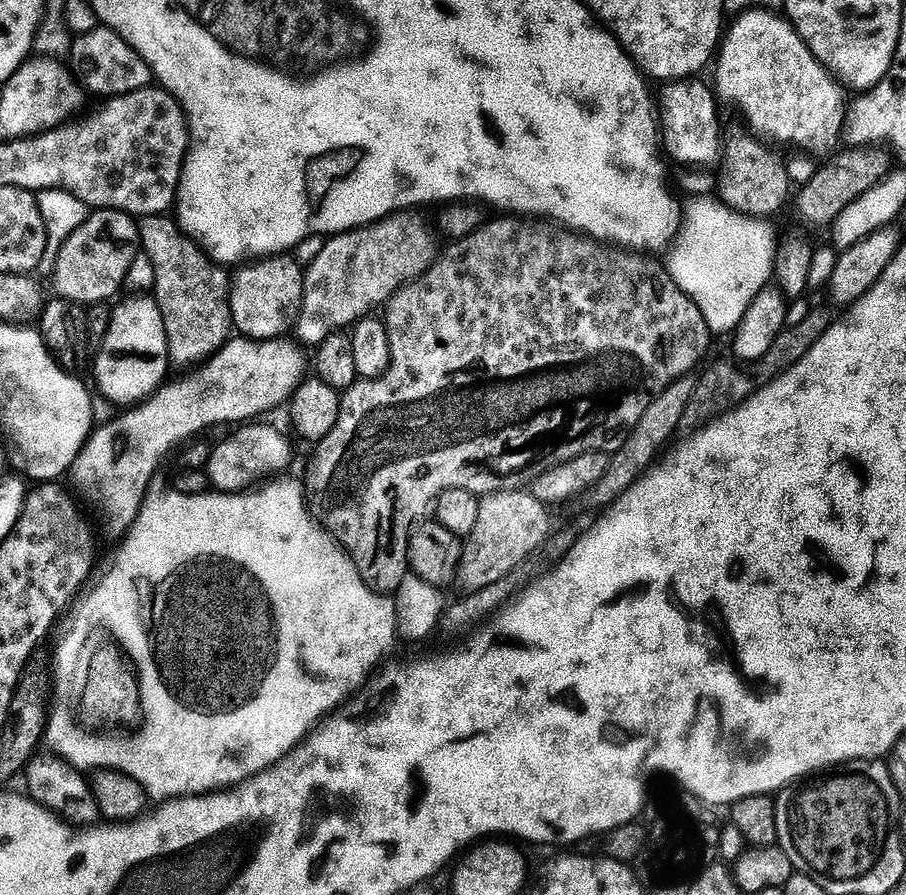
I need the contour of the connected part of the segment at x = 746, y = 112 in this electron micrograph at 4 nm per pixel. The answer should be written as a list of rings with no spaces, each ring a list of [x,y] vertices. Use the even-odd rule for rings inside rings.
[[[749,10],[739,13],[733,20],[736,21],[720,48],[720,61],[716,64],[715,95],[733,104],[744,115],[745,122],[761,136],[761,141],[793,144],[808,152],[835,153],[836,143],[841,143],[846,127],[845,89],[841,81],[817,60],[803,38],[797,34],[792,21],[783,15],[772,10]]]

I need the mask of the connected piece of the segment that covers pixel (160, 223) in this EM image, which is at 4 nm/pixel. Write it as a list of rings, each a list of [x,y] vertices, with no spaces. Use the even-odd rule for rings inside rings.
[[[171,215],[146,216],[139,221],[142,251],[154,262],[154,299],[164,316],[168,355],[180,364],[203,362],[215,356],[234,332],[228,306],[230,276],[196,241],[184,235]]]

